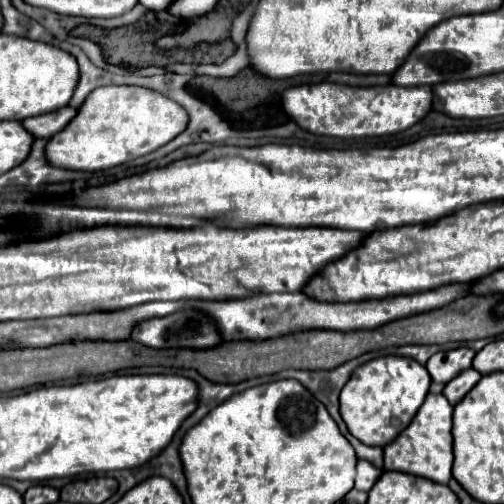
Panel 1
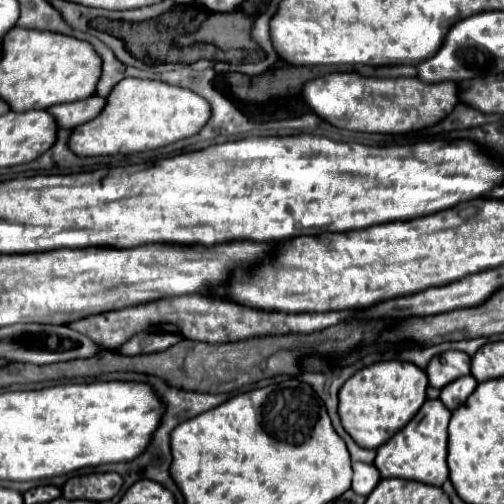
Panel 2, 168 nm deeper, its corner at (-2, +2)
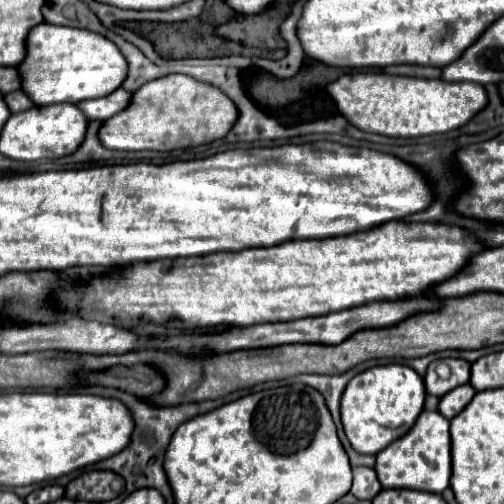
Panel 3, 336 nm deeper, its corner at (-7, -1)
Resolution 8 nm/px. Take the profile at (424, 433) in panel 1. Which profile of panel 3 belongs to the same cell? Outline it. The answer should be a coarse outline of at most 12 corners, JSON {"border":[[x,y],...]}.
{"border":[[423,410],[377,454],[383,488],[449,486],[449,420]]}

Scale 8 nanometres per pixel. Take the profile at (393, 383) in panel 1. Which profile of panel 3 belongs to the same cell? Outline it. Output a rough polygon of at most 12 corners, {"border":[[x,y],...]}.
{"border":[[387,364],[357,374],[341,420],[359,454],[377,454],[423,412],[423,376]]}

